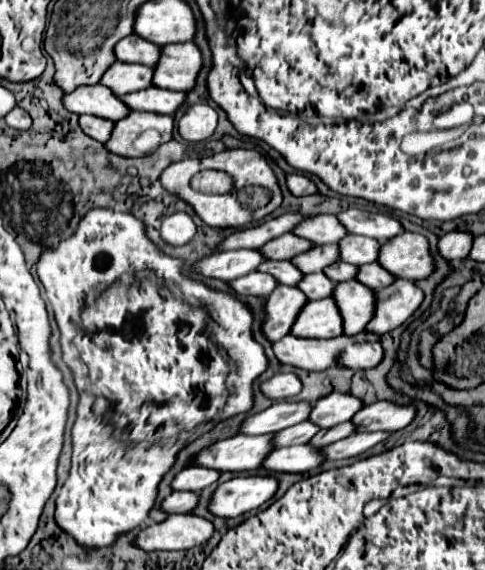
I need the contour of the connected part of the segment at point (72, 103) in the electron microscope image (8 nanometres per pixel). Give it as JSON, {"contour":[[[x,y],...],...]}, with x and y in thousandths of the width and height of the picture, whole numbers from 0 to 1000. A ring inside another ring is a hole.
{"contour":[[[167,149],[151,163],[130,167],[130,188],[155,202],[196,202],[225,212],[245,212],[245,205],[262,205],[266,191],[254,184],[221,153],[212,149]]]}

